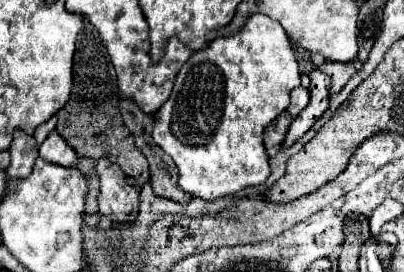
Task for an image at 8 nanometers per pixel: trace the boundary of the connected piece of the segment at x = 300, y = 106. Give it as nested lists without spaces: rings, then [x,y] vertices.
[[[298,86],[298,88],[292,90],[290,96],[292,96],[292,102],[290,102],[290,106],[288,106],[288,112],[290,112],[292,116],[298,116],[298,114],[308,106],[308,102],[310,102],[310,94],[308,94],[306,88]]]

